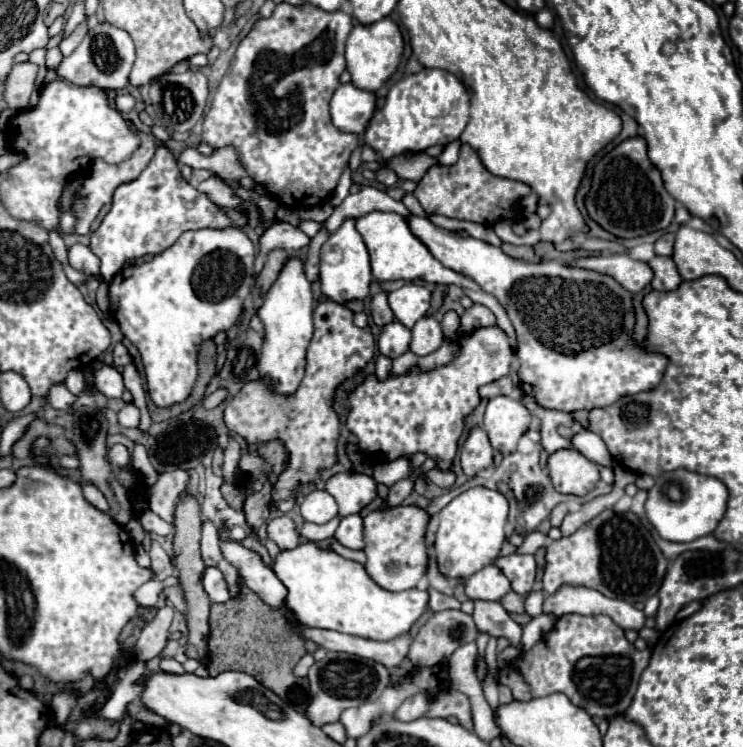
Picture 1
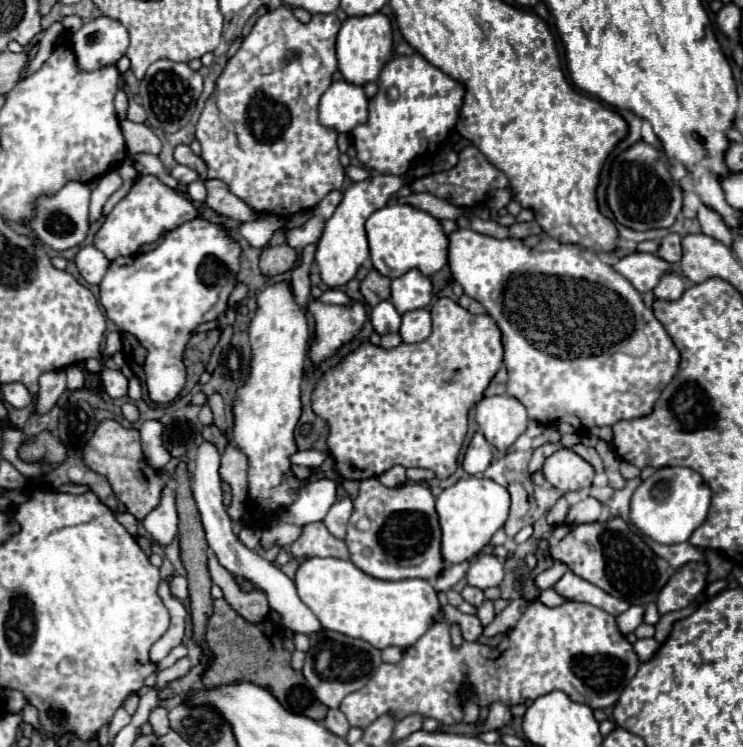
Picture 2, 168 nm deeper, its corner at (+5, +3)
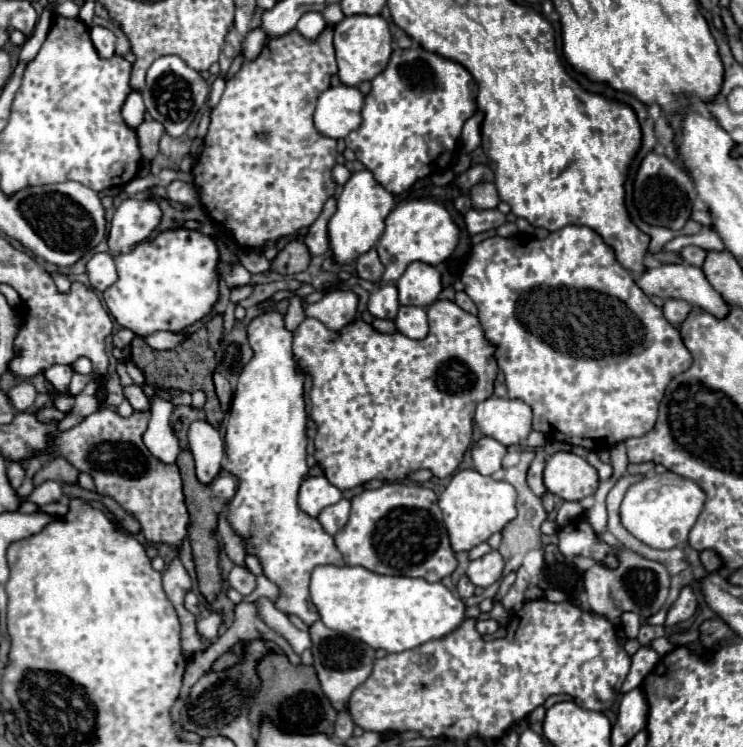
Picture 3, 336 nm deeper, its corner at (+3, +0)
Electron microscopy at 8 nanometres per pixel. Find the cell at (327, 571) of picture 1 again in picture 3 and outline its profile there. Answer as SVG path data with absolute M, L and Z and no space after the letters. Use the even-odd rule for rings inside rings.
M318 565L312 571L310 597L320 613L320 621L326 627L352 635L354 639L364 641L372 649L384 649L386 653L402 653L430 639L444 637L452 633L462 623L464 617L462 599L456 597L452 591L448 591L442 583L428 583L424 579L412 579L412 577L386 577L372 573L364 567L350 567L350 565L344 567Z

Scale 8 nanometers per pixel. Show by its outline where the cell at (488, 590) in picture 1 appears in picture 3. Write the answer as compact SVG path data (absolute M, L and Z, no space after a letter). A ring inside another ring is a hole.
M492 551L492 553L476 559L476 561L470 561L470 567L468 567L466 575L470 577L470 581L476 587L486 589L502 577L502 571L504 571L504 561L502 561L498 551Z

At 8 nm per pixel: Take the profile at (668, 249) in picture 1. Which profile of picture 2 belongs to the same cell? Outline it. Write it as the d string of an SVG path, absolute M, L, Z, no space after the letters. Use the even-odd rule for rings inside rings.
M668 234L660 242L660 258L668 260L670 264L678 264L682 260L682 236L680 234Z

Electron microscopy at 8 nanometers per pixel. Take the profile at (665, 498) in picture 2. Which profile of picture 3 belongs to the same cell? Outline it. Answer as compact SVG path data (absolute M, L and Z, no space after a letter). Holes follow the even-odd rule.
M666 471L662 475L646 477L632 485L622 501L620 517L622 525L640 541L654 549L674 549L688 541L688 533L694 527L702 507L706 503L706 493L698 483L682 475Z

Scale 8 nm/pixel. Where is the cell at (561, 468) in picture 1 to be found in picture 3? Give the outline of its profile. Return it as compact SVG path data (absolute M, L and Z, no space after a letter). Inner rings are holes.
M560 451L546 461L544 485L550 493L566 501L582 501L594 495L598 487L598 473L584 457Z

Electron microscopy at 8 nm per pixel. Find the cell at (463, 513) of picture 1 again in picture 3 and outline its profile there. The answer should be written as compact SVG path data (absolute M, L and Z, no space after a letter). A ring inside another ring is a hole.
M464 469L452 477L450 485L440 495L440 509L444 513L452 551L470 551L472 547L488 541L496 531L502 531L502 527L516 517L516 491L506 481L494 481L474 469Z

